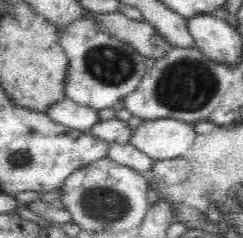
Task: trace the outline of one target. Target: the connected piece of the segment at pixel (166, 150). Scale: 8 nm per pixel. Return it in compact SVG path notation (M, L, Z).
M165 118L143 120L128 142L154 160L164 160L182 157L195 137L194 124Z

